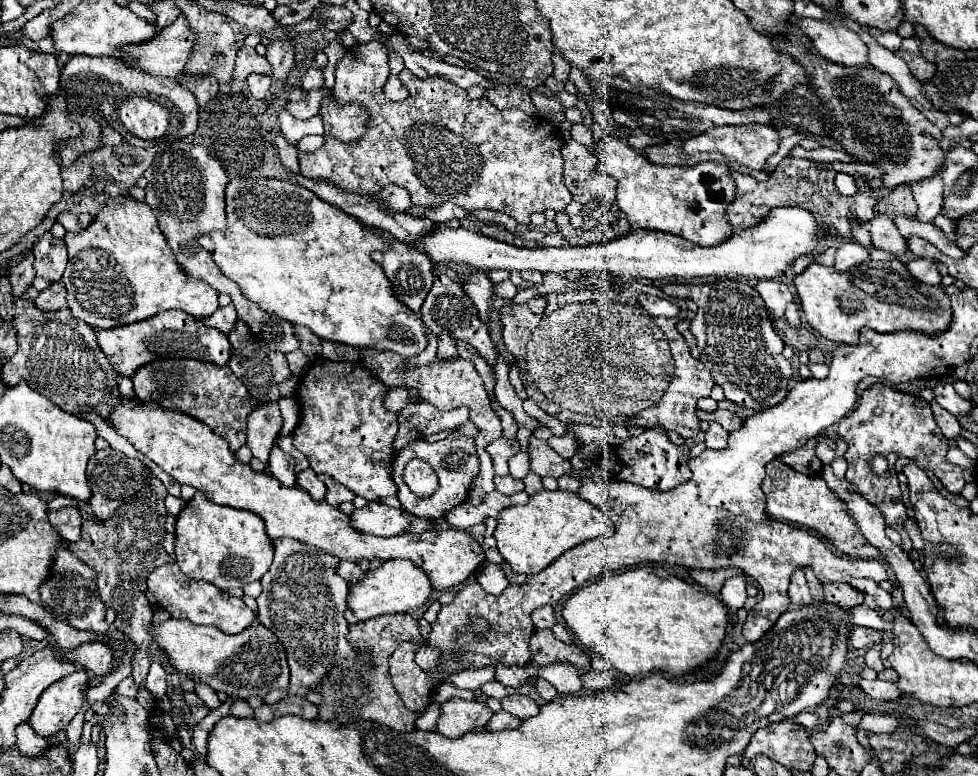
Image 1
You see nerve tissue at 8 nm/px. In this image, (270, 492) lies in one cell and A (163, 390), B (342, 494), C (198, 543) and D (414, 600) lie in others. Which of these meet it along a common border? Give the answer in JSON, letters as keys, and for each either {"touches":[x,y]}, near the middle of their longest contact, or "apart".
{"A":{"touches":[190,416]},"B":{"touches":[330,504]},"C":{"touches":[238,508]},"D":{"touches":[415,565]}}

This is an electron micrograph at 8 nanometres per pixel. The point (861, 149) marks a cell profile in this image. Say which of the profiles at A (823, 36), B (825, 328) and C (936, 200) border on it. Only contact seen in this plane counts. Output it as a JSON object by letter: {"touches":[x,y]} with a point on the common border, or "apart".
{"A":{"touches":[841,64]},"B":"apart","C":{"touches":[926,178]}}

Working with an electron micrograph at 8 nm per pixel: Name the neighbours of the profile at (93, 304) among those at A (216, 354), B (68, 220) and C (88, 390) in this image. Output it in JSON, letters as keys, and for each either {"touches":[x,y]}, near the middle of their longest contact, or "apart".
{"A":{"touches":[148,318]},"B":{"touches":[83,228]},"C":{"touches":[80,318]}}

